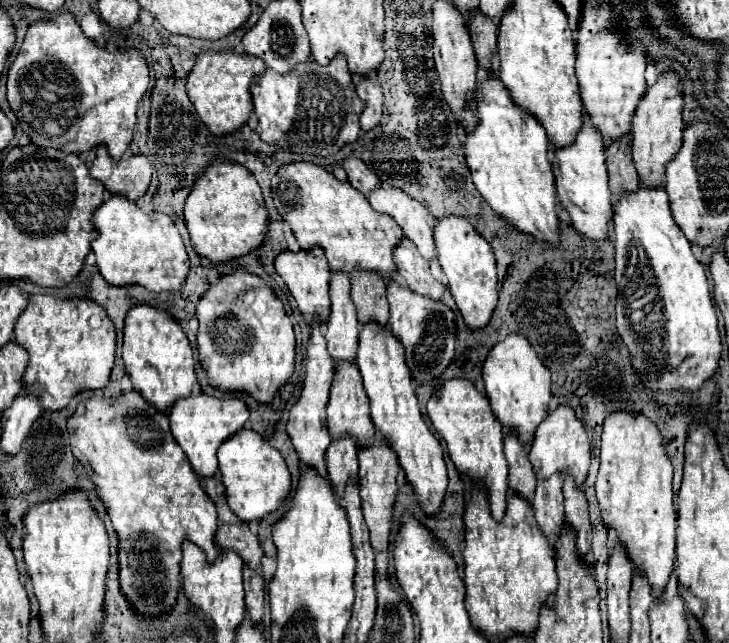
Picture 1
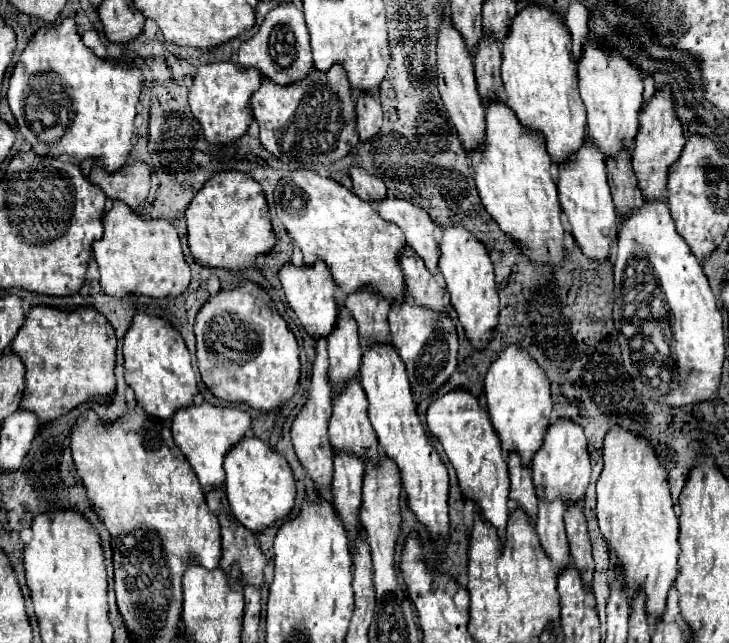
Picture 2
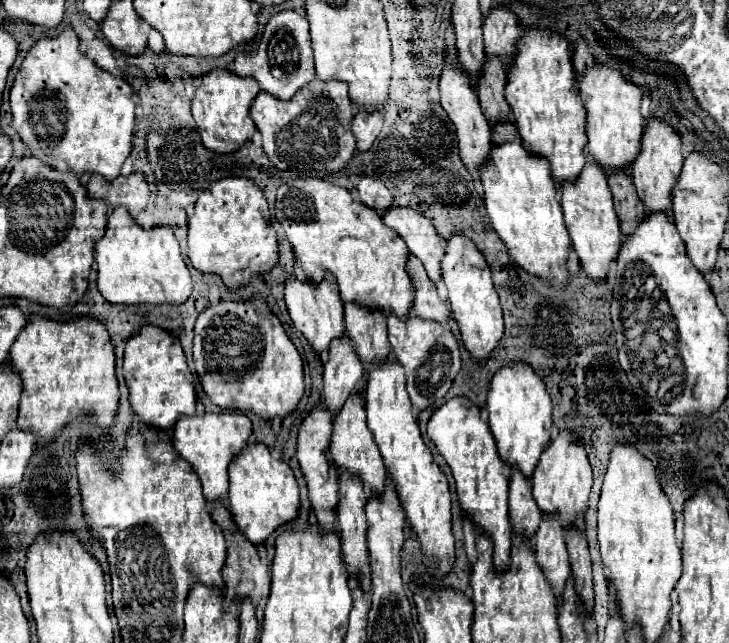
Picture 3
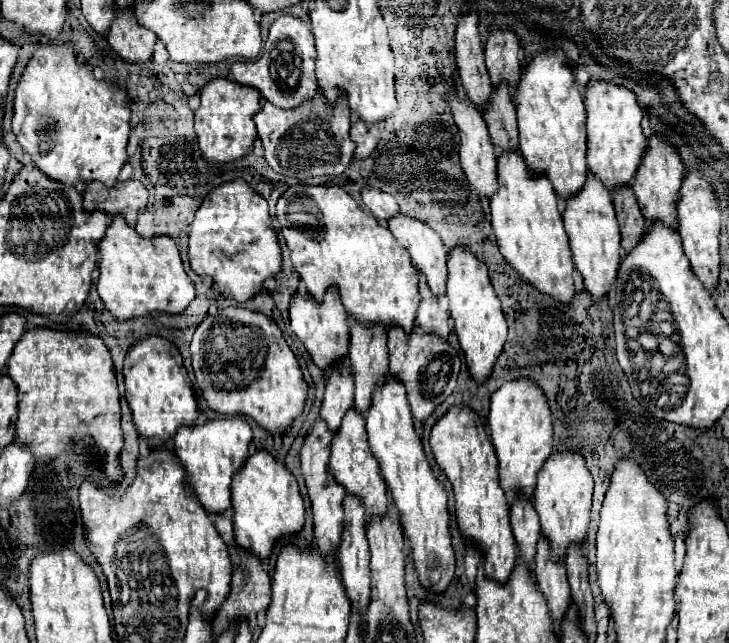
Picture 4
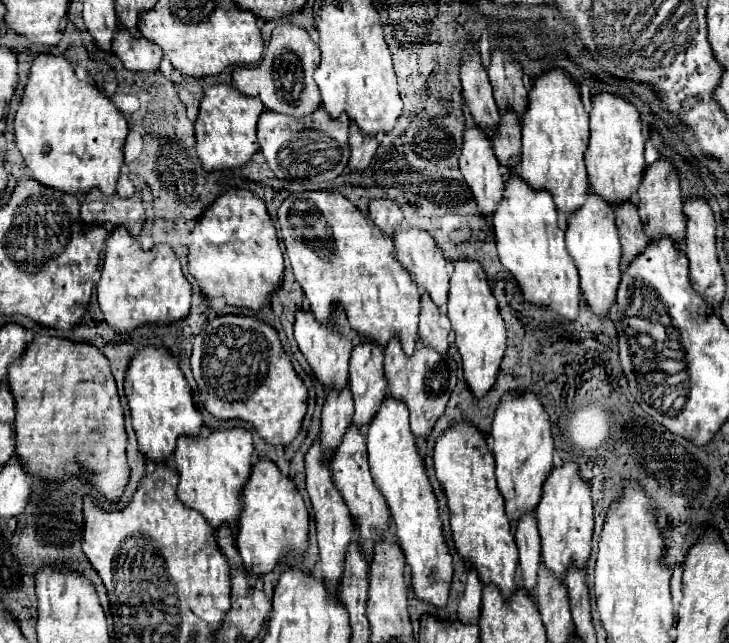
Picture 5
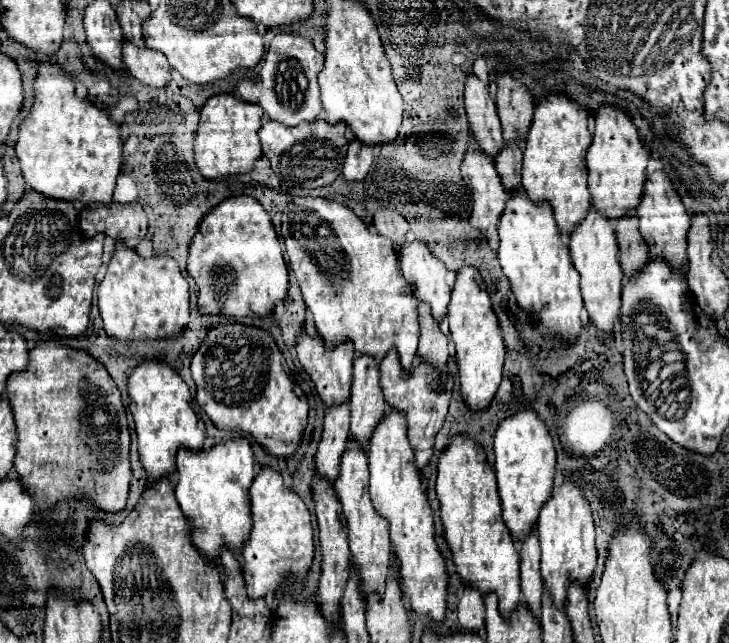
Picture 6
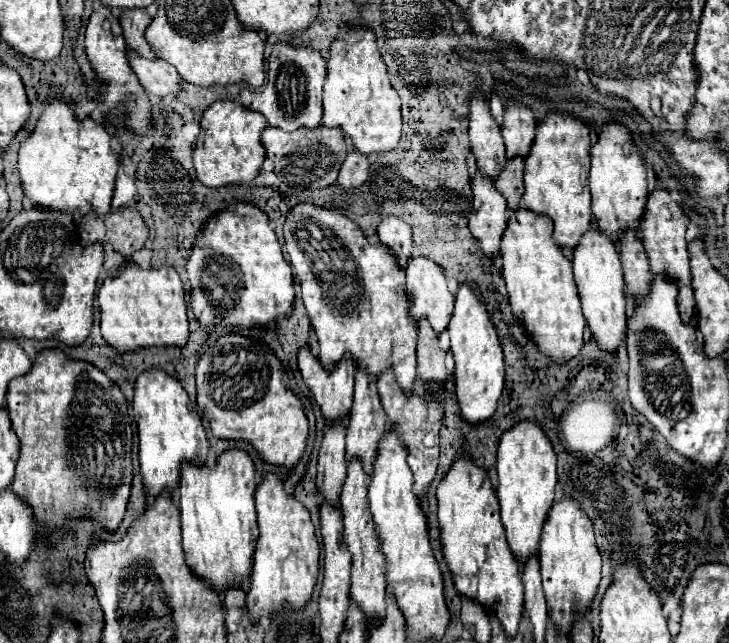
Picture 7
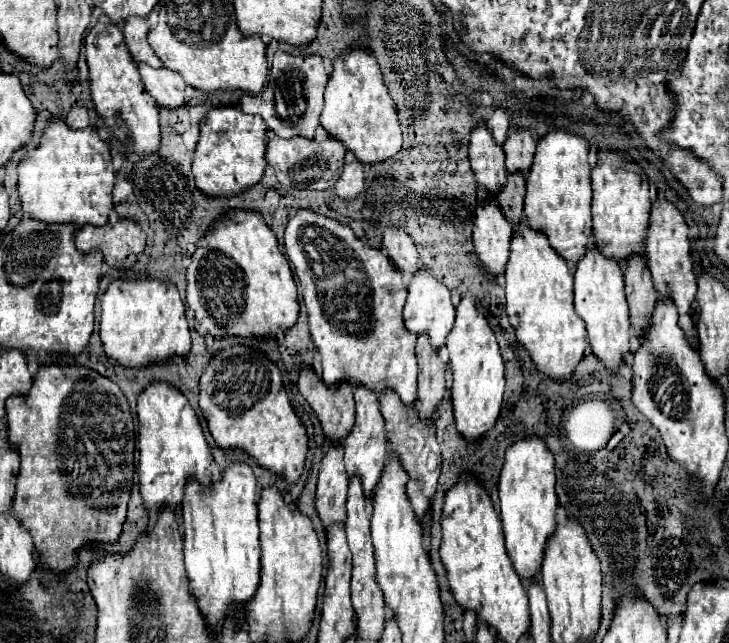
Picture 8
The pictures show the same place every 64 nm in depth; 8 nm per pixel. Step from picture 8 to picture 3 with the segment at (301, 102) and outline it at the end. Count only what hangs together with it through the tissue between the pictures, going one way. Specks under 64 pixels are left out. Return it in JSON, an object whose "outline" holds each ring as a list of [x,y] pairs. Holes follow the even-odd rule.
{"outline":[[[296,10],[276,12],[268,20],[258,44],[236,56],[234,72],[240,76],[246,76],[246,74],[254,76],[258,80],[260,88],[264,88],[266,92],[274,94],[280,100],[292,98],[304,84],[308,84],[316,76],[308,20],[304,16],[300,16]]]}

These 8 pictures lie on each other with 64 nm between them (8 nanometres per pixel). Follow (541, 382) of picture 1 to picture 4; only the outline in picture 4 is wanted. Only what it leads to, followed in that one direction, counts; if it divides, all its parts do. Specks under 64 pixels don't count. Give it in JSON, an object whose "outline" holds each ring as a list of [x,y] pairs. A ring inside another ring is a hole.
{"outline":[[[530,376],[504,382],[490,398],[488,428],[500,462],[500,486],[506,492],[522,490],[530,498],[536,486],[536,472],[542,468],[554,446],[550,408],[542,388]]]}

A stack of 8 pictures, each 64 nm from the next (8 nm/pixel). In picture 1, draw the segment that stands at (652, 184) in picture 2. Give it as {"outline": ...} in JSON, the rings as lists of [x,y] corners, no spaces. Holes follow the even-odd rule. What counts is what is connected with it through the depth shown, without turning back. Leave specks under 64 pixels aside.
{"outline":[[[668,70],[658,76],[658,80],[646,90],[640,104],[636,106],[634,120],[632,120],[632,152],[634,152],[634,166],[638,170],[642,186],[660,186],[664,182],[664,166],[672,160],[682,144],[682,108],[684,108],[684,94],[682,94],[682,80],[678,72]]]}

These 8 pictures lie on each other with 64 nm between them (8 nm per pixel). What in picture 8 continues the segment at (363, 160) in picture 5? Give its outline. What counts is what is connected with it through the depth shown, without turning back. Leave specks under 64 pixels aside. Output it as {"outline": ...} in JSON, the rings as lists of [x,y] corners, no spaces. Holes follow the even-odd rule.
{"outline":[[[354,158],[350,164],[344,164],[334,190],[336,190],[336,196],[344,200],[352,200],[358,196],[362,186],[364,186],[364,164],[360,164],[360,160]]]}

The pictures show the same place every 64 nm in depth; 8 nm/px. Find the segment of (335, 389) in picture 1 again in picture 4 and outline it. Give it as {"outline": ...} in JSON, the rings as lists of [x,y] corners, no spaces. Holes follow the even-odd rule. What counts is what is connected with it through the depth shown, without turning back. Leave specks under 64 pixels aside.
{"outline":[[[350,408],[344,414],[344,420],[332,440],[332,454],[330,454],[330,468],[338,484],[342,484],[348,492],[360,496],[366,506],[366,520],[374,514],[384,516],[386,506],[388,506],[388,486],[384,484],[384,478],[380,476],[380,464],[376,464],[376,458],[372,456],[368,448],[368,436],[366,436],[366,426],[364,426],[364,416],[356,410]]]}

